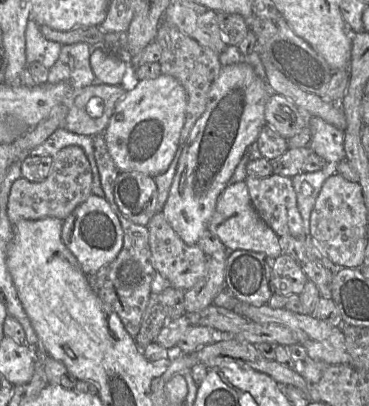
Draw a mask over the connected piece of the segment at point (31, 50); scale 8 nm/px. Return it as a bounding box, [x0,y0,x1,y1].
[25,18,62,69]

